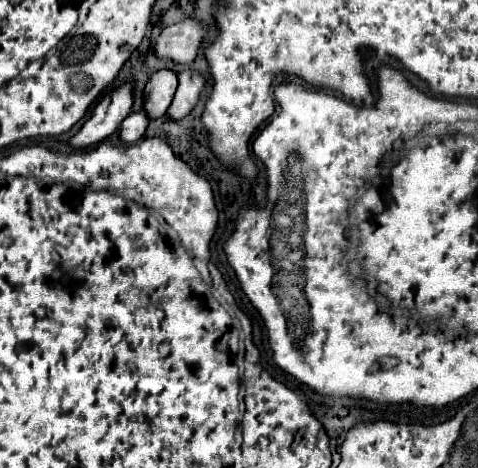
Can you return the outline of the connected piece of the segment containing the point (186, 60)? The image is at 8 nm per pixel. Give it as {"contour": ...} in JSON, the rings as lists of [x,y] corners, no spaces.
{"contour":[[[185,19],[161,31],[155,43],[155,55],[179,65],[189,65],[193,63],[201,41],[203,25],[197,19]]]}

